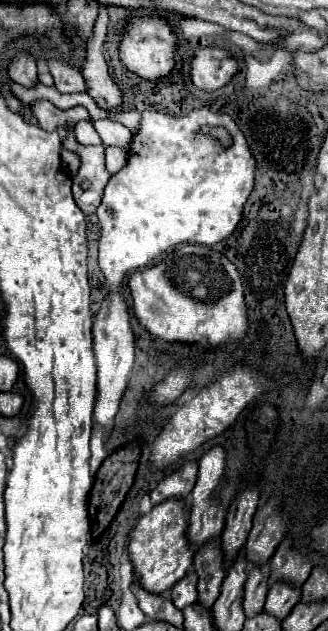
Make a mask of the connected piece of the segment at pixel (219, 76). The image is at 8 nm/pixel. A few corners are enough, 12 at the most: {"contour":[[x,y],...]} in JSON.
{"contour":[[202,48],[192,62],[192,82],[218,90],[236,74],[230,52]]}

